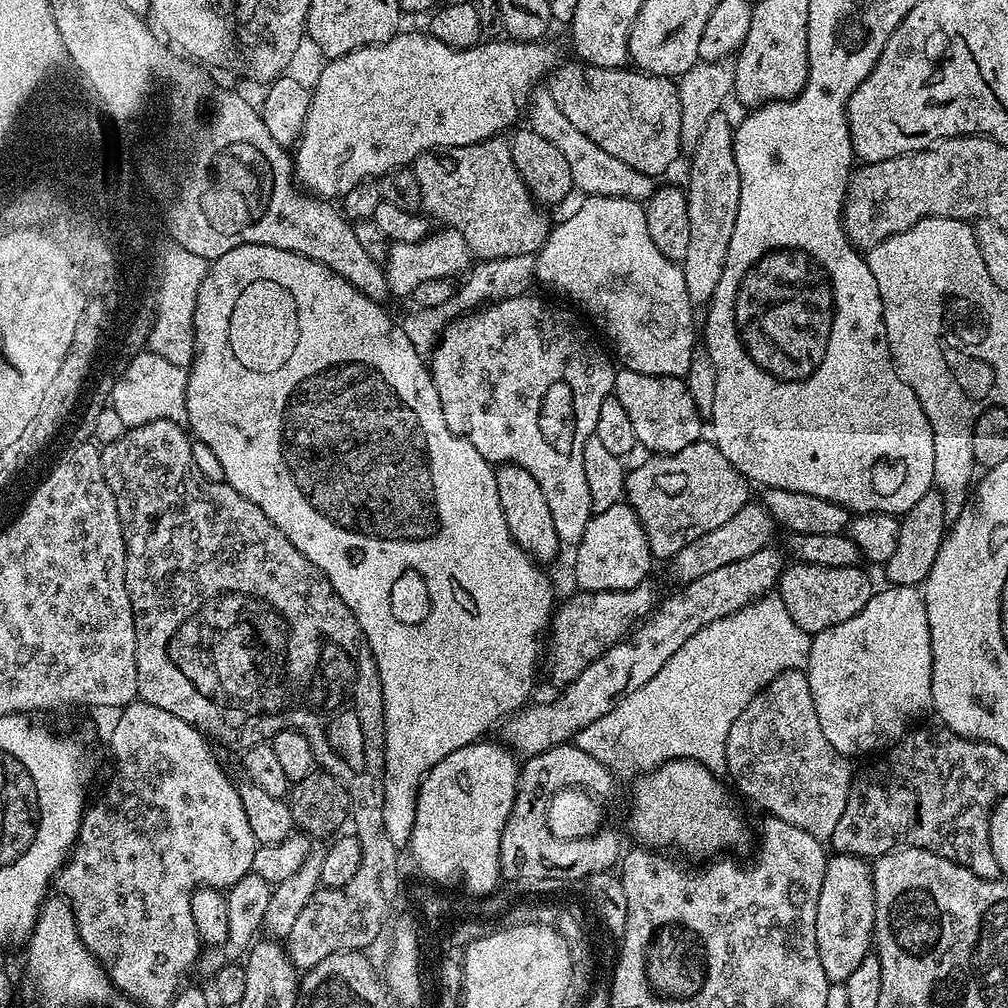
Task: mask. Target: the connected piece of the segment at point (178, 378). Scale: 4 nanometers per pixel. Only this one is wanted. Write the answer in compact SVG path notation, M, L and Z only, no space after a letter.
M142 350L113 382L110 405L115 408L125 427L149 424L150 421L183 421L185 414L185 388L188 385L187 371L170 364L153 352Z

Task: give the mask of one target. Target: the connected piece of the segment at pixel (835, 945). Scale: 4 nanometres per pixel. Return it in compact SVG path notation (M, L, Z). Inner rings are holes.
M850 854L829 855L822 894L818 894L818 914L814 918L814 934L818 942L818 959L833 985L843 985L862 958L870 954L874 944L874 906L876 895L872 885L872 869L867 859Z

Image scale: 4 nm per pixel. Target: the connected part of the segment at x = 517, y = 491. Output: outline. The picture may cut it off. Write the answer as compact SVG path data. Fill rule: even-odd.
M506 464L495 469L498 486L498 502L502 502L502 510L506 518L506 526L518 542L518 546L527 556L548 566L548 563L562 551L558 538L558 530L554 526L554 518L550 518L550 506L546 506L546 498L542 494L542 486L534 482L534 474L522 470L517 464Z

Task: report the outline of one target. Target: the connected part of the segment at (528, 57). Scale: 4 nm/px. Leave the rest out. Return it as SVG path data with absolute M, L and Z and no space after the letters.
M404 30L391 40L369 44L325 63L321 76L311 89L312 101L304 133L294 148L297 181L311 195L342 198L365 183L366 178L380 178L393 168L411 165L423 152L461 148L499 137L504 131L507 133L520 116L520 99L524 91L526 96L529 89L543 81L553 67L552 52L544 42L517 42L503 38L493 44L484 42L475 48L455 49L421 32Z

